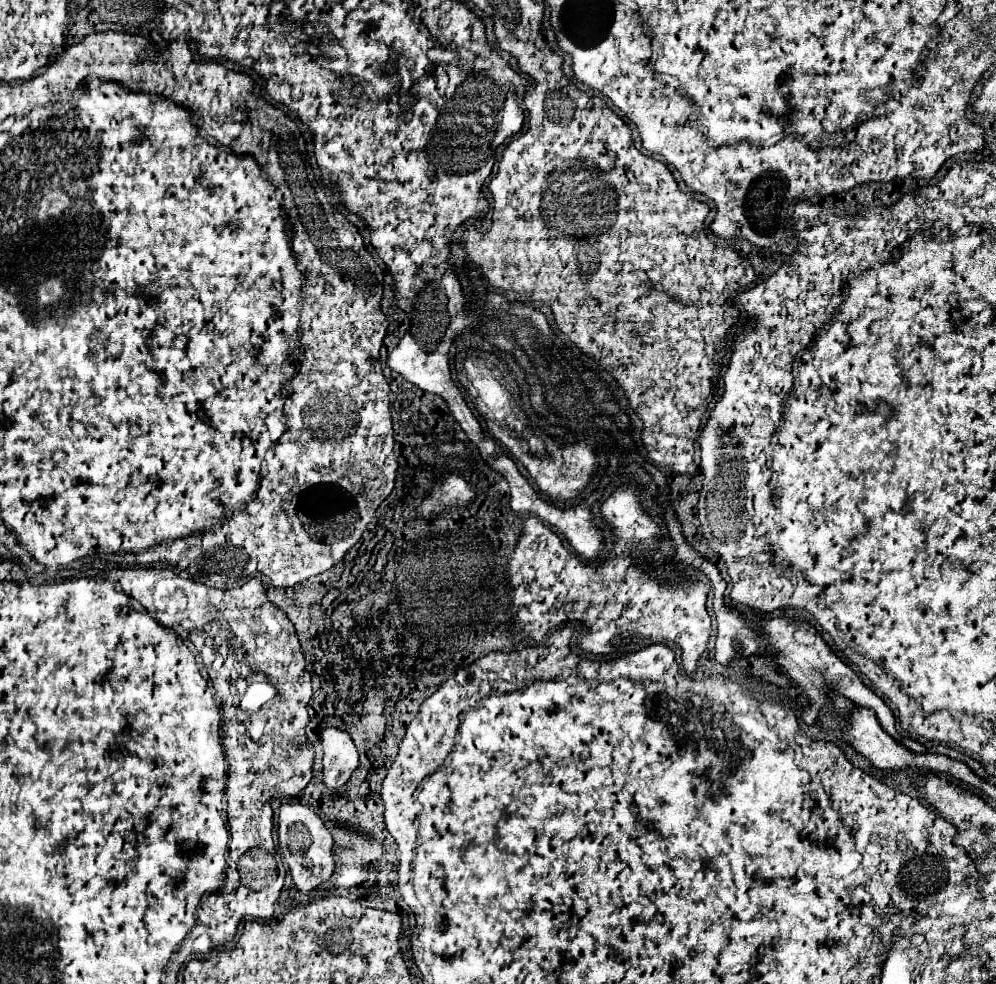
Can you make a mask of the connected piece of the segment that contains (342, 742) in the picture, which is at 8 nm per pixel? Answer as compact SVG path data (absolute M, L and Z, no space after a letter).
M324 728L318 738L324 752L324 784L330 790L340 788L358 768L358 750L350 734L338 728Z

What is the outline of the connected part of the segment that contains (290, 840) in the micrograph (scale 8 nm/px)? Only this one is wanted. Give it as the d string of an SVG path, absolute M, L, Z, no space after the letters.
M286 802L280 806L280 824L278 824L278 836L280 836L280 850L284 860L288 862L294 888L300 894L310 894L318 886L322 886L332 874L334 874L334 858L332 858L332 834L326 830L320 816L310 810L308 806L302 806L298 802Z

